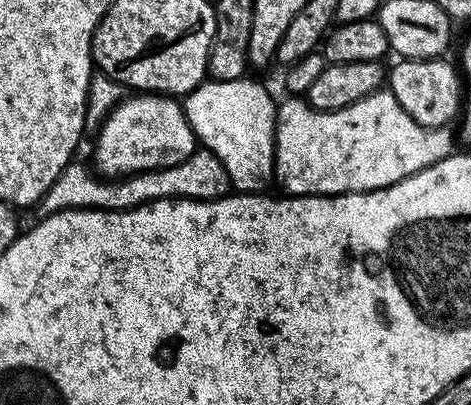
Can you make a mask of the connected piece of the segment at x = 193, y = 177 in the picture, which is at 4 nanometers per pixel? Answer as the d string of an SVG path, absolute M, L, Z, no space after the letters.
M203 146L197 147L196 152L186 158L186 162L178 162L178 166L134 172L131 176L119 178L101 178L85 164L67 164L62 174L54 178L54 186L46 190L38 205L44 216L64 212L67 208L101 208L107 212L124 212L155 200L217 200L233 191L226 166L222 166L220 159Z

